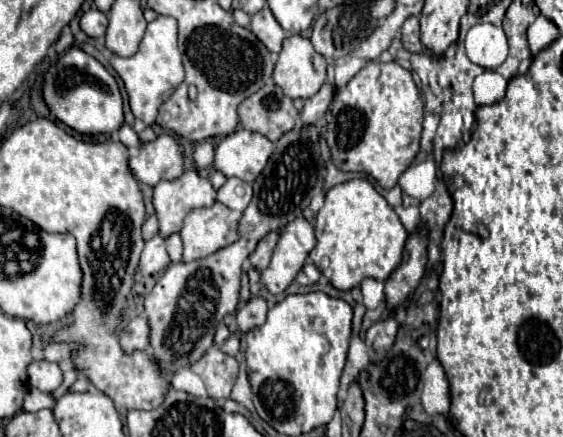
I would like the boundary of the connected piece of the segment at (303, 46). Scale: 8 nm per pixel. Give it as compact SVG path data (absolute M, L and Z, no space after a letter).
M290 35L274 67L274 83L292 99L308 99L326 83L328 61L314 51L308 37Z

